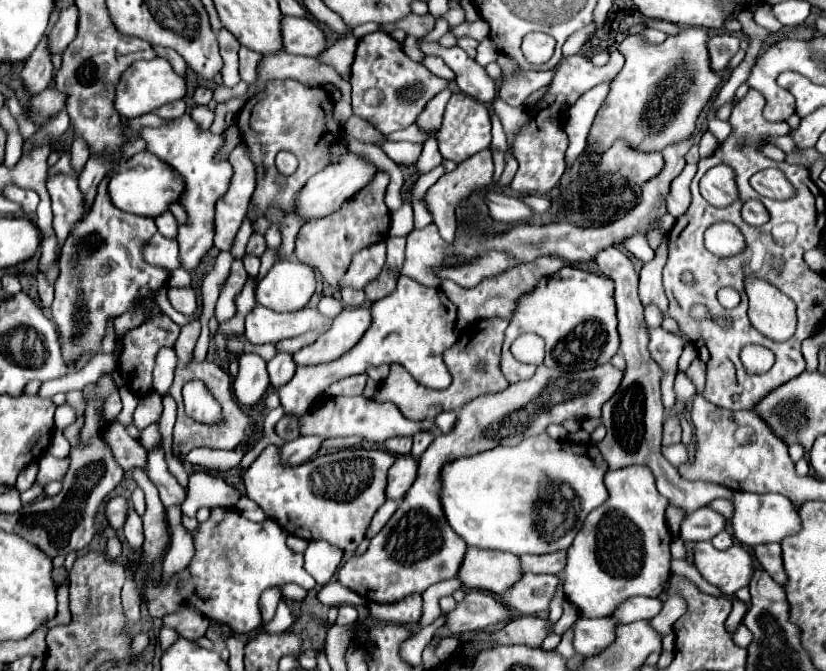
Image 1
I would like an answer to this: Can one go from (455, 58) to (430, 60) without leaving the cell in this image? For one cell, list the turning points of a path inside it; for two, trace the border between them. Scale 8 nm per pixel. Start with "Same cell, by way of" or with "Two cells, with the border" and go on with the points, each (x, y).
Two cells, with the border (426, 54), (441, 57), (441, 59), (443, 59), (443, 61), (445, 61), (445, 63), (447, 63), (447, 65), (455, 72), (455, 80)

